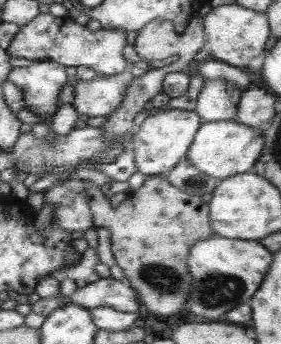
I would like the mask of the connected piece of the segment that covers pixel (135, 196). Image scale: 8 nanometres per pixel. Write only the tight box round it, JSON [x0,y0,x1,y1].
[86,175,214,315]

